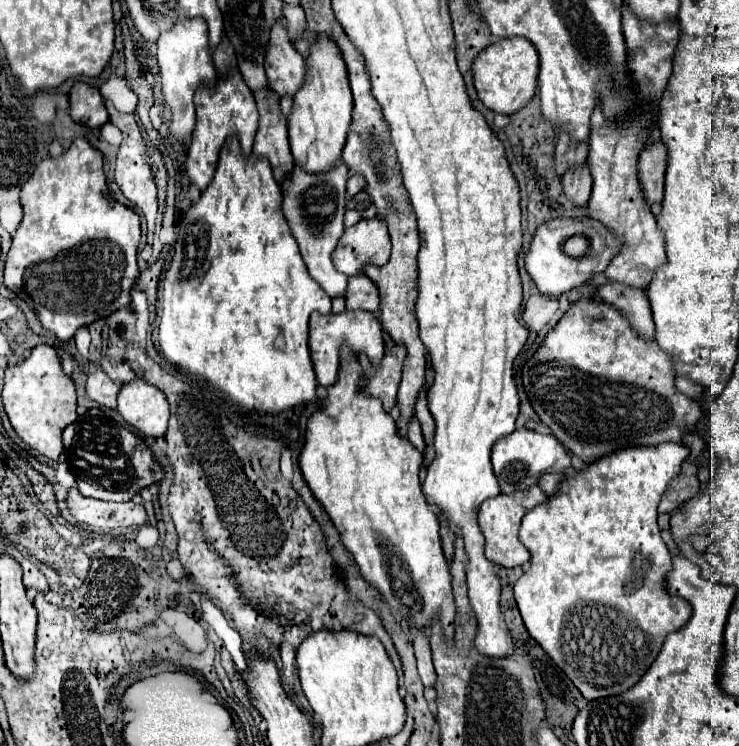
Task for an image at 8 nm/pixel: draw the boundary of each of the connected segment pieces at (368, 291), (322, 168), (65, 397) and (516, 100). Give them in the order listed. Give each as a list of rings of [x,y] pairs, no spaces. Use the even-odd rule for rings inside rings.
[[[350,276],[346,288],[346,308],[348,310],[366,310],[376,314],[380,310],[380,294],[376,292],[376,284],[368,280],[368,276]]]
[[[320,40],[316,48],[310,48],[306,60],[306,80],[294,94],[294,106],[288,116],[288,134],[294,162],[302,166],[306,172],[326,172],[328,168],[332,168],[342,156],[350,122],[352,122],[352,92],[348,88],[348,70],[344,68],[344,58],[340,58],[340,48],[336,48],[332,40]]]
[[[40,344],[32,350],[30,358],[6,368],[2,402],[18,436],[40,454],[48,456],[50,460],[58,460],[64,450],[62,432],[78,418],[78,414],[74,382],[64,374],[60,358],[52,346]]]
[[[504,38],[488,44],[472,64],[474,86],[486,108],[498,114],[514,114],[526,106],[536,92],[538,52],[526,38]]]

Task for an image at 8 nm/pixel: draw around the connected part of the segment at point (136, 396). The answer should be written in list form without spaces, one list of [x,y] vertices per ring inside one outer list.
[[[134,380],[120,388],[118,394],[118,412],[122,418],[138,428],[142,434],[152,438],[162,438],[168,424],[168,402],[160,388]]]

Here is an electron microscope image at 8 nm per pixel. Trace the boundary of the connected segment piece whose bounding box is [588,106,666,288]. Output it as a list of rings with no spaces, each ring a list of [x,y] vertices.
[[[599,106],[594,109],[588,154],[590,172],[594,178],[592,196],[588,202],[590,218],[598,218],[600,222],[604,222],[624,242],[620,254],[608,264],[606,278],[612,282],[624,282],[628,286],[646,288],[656,268],[666,262],[666,252],[664,234],[660,232],[656,218],[650,212],[650,204],[644,204],[644,192],[640,192],[640,140],[644,140],[644,120],[632,120],[632,124],[616,128],[616,124],[608,124],[608,120],[604,120],[604,112]]]

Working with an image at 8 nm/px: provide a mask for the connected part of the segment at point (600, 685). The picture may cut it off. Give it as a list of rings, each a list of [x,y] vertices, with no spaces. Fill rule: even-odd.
[[[658,444],[656,448],[624,448],[624,452],[612,452],[612,456],[604,456],[604,460],[594,460],[592,464],[586,464],[582,470],[574,474],[566,474],[564,480],[558,486],[558,492],[550,496],[546,502],[538,504],[532,508],[524,518],[520,526],[520,542],[528,548],[530,552],[530,568],[524,572],[518,582],[514,584],[514,598],[520,608],[520,614],[524,618],[524,624],[530,632],[530,636],[546,650],[546,654],[564,670],[564,674],[574,682],[574,686],[584,694],[586,700],[596,700],[596,698],[606,698],[606,696],[616,696],[632,688],[644,672],[652,666],[656,660],[664,638],[670,632],[680,630],[692,616],[692,606],[688,600],[680,596],[670,596],[666,590],[666,572],[672,570],[672,558],[662,542],[660,528],[658,528],[658,502],[662,494],[668,488],[668,482],[680,474],[680,464],[690,456],[690,448],[684,444]]]

